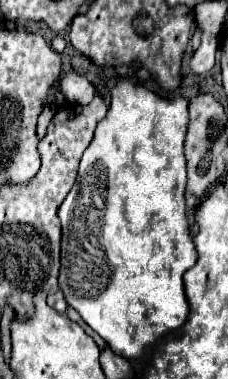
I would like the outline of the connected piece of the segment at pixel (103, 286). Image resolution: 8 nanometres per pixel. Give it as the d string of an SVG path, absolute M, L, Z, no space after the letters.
M122 80L114 90L112 90L112 102L108 108L106 118L98 124L96 134L92 144L86 148L82 160L80 160L80 172L78 178L70 190L70 194L66 196L66 200L62 202L58 216L62 220L62 266L60 266L60 278L58 284L64 290L64 298L68 302L70 308L74 308L82 320L96 330L110 346L110 350L118 356L124 356L128 360L146 356L156 342L178 330L178 326L186 324L186 318L190 314L188 310L188 300L186 300L186 292L184 292L184 272L188 268L192 268L196 264L196 248L192 244L190 232L188 232L188 220L186 220L186 210L184 210L184 188L186 188L186 160L184 160L184 141L188 126L188 105L186 98L158 98L154 92L132 84L130 80Z

